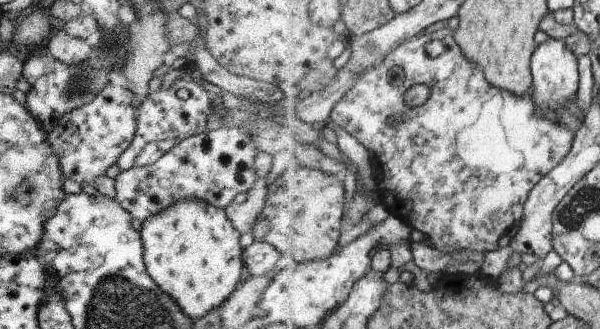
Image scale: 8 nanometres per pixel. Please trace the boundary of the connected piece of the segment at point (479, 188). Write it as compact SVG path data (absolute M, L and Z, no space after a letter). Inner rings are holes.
M446 27L430 33L421 33L407 40L403 45L396 47L377 67L371 68L358 79L353 89L351 89L348 94L345 94L341 98L341 101L337 103L337 107L333 109L331 115L327 117L327 122L332 125L341 126L361 143L361 145L366 147L375 173L376 190L379 192L383 205L385 205L391 214L411 224L415 231L426 234L429 243L432 243L438 250L445 253L493 253L495 249L499 249L501 237L506 235L517 221L522 221L524 209L532 189L544 179L546 174L553 171L553 168L556 168L569 155L569 152L572 151L572 143L575 141L576 133L582 126L583 121L579 115L580 107L578 104L578 97L577 100L569 102L566 108L542 112L538 110L534 102L534 89L531 89L531 91L524 96L518 96L512 91L494 86L486 78L484 69L464 54L462 47L456 42L455 33L456 31L454 29ZM437 37L440 37L442 43L446 46L445 51L440 56L431 57L431 55L427 53L425 45ZM395 67L399 67L399 71L401 71L401 69L404 71L405 77L401 85L391 85L391 81L389 81L391 69L395 69ZM415 83L426 84L431 94L424 104L416 107L409 107L409 105L405 103L405 93L407 93L407 89L413 87Z

